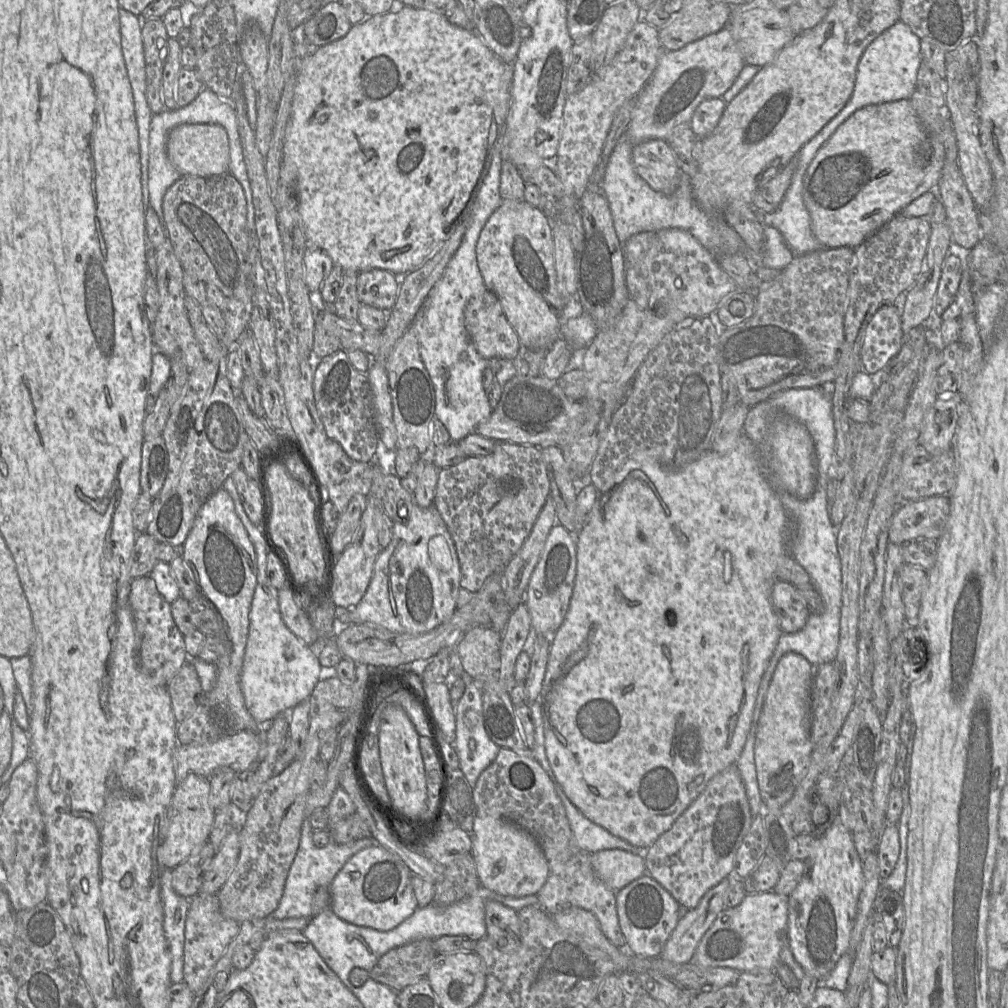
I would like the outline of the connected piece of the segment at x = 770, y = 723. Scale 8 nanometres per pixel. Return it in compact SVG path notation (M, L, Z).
M788 653L778 662L768 691L763 708L758 720L754 759L758 786L763 802L763 811L778 809L788 802L801 782L808 768L810 757L814 748L811 739L811 700L810 686L815 667L802 655Z

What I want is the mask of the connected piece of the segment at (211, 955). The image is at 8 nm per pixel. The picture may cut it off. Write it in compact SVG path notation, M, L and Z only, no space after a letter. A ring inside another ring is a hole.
M197 893L189 901L185 925L183 975L184 983L193 993L196 993L203 986L207 976L222 957L227 946L237 936L240 923L223 916L219 909L217 893L212 895Z

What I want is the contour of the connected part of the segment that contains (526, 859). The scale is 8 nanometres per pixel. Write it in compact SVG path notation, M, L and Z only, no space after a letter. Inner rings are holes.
M476 816L472 831L472 856L480 885L504 896L536 895L550 874L538 841L527 831L500 817Z

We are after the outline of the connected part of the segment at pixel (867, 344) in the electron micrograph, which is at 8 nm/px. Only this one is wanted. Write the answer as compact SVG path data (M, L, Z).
M900 303L880 307L869 321L862 340L863 371L871 376L881 374L898 355L906 337L901 326Z

